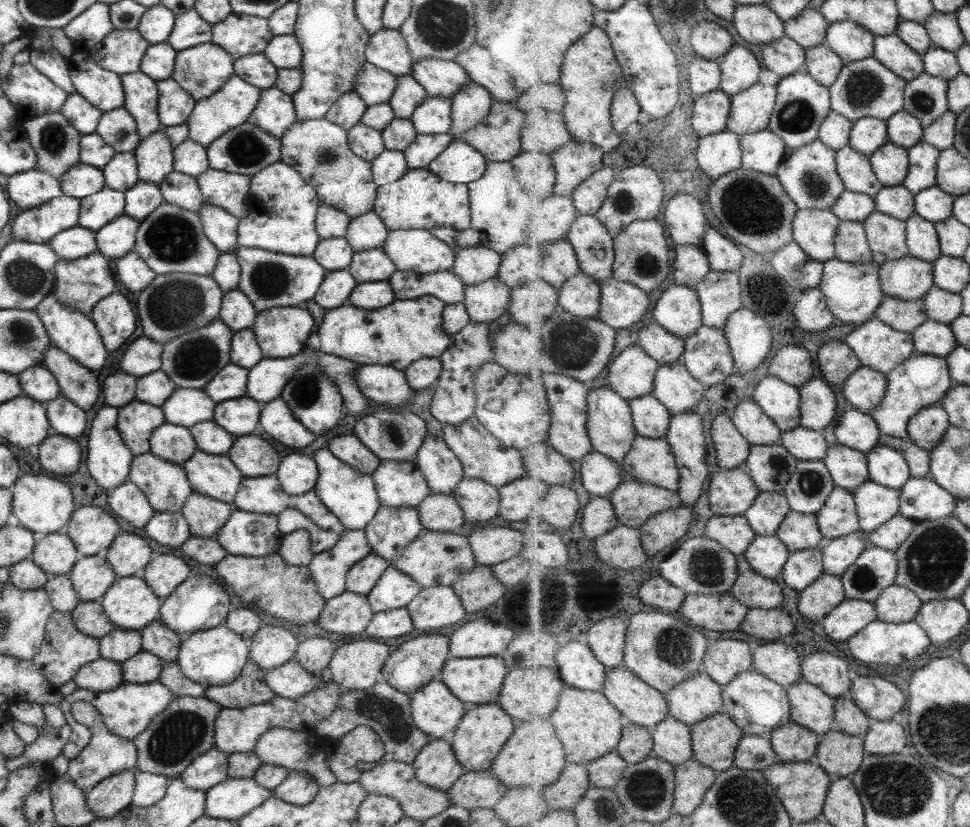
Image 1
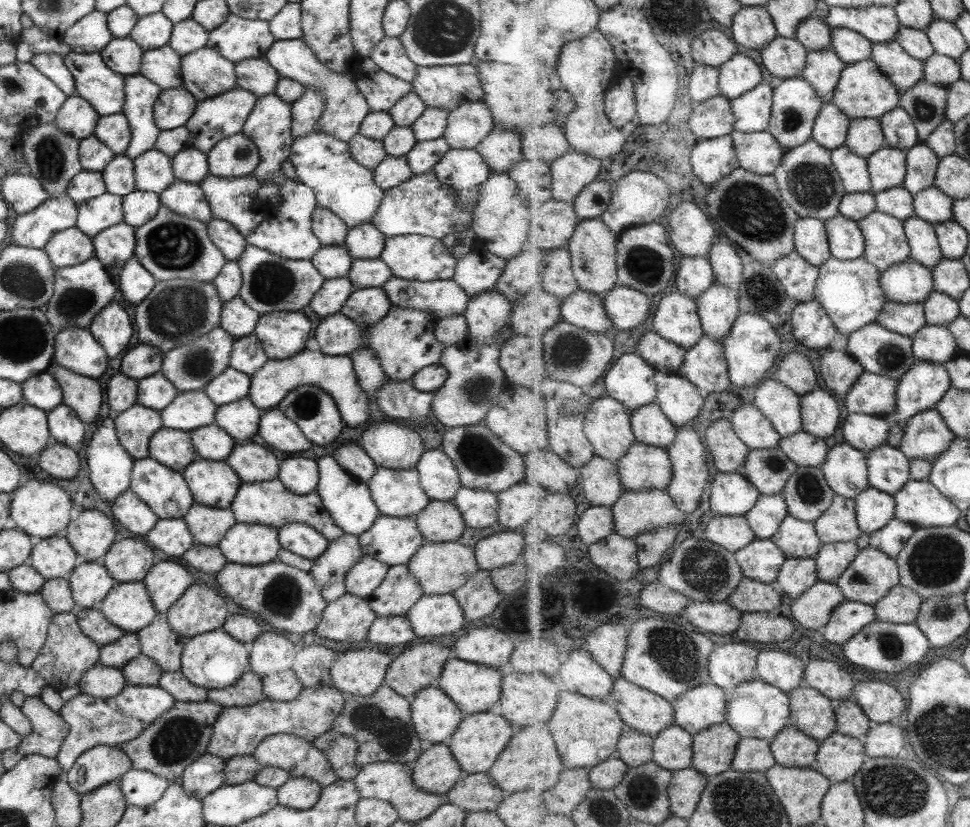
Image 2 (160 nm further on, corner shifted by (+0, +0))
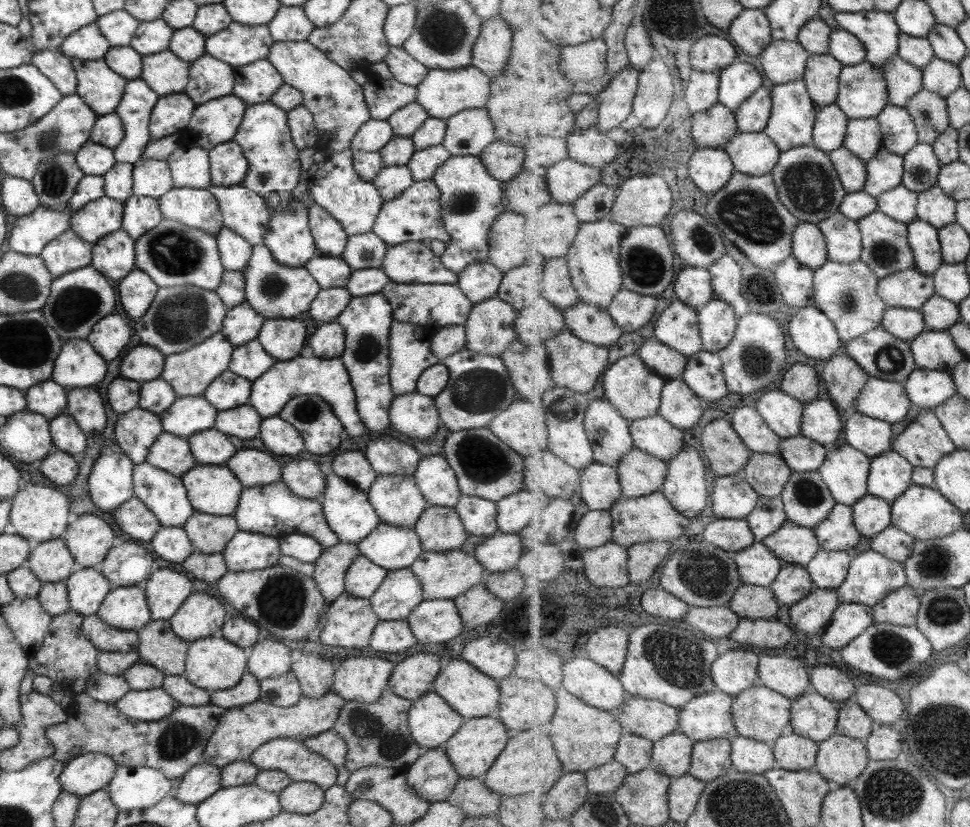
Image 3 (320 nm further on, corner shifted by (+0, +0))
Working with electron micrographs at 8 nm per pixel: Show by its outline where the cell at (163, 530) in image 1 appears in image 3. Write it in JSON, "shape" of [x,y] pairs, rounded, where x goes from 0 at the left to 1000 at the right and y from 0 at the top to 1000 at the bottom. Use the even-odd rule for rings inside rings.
{"shape":[[[165,637],[152,657],[158,667],[172,680],[189,680],[200,665],[187,637]]]}

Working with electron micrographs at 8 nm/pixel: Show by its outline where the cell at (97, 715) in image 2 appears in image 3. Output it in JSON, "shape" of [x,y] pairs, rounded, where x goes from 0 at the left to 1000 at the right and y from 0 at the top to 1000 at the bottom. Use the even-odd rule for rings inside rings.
{"shape":[[[133,833],[116,850],[131,868],[143,873],[160,873],[170,868],[182,850],[167,833]]]}

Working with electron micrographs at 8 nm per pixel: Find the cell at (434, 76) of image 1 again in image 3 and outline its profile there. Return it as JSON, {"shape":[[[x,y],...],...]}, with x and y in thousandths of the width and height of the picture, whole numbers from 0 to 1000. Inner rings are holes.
{"shape":[[[482,79],[470,85],[442,83],[440,91],[429,105],[427,121],[438,133],[441,141],[459,146],[461,143],[485,132],[499,132],[500,122],[504,116],[505,98],[496,86]]]}

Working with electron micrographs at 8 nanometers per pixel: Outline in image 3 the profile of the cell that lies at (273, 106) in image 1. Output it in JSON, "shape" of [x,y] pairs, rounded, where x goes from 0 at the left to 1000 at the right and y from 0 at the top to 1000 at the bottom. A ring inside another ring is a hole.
{"shape":[[[277,122],[255,127],[239,170],[248,178],[255,192],[253,215],[247,225],[266,235],[279,261],[297,252],[301,241],[304,241],[300,237],[300,230],[306,225],[310,204],[306,190],[309,181],[300,172],[294,134],[286,132]]]}

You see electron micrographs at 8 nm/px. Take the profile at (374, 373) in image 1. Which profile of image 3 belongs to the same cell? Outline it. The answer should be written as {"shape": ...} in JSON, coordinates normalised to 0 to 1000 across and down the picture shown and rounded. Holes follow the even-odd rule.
{"shape":[[[428,473],[404,481],[400,496],[403,518],[426,532],[442,532],[454,511],[445,480]]]}

